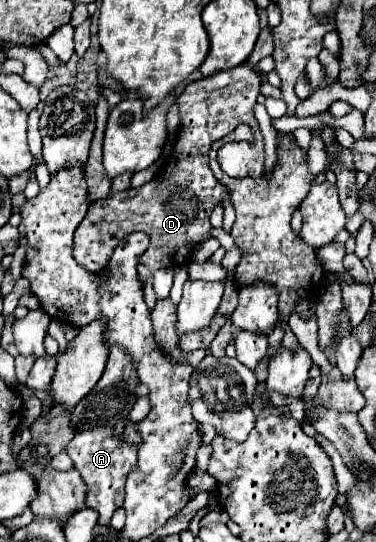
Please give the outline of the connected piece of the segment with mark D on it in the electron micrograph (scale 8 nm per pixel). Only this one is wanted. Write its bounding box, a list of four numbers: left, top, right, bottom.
[75,63,261,283]

